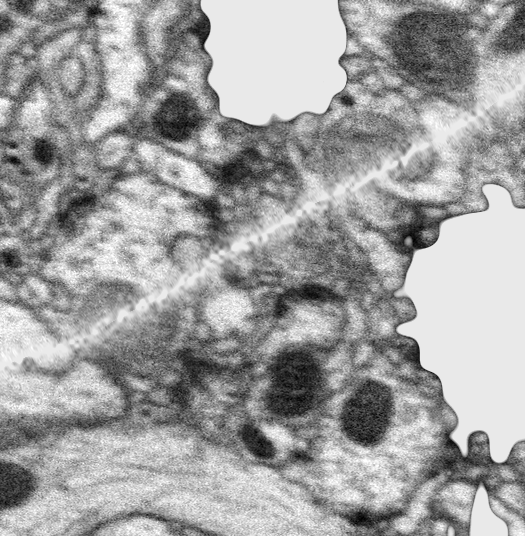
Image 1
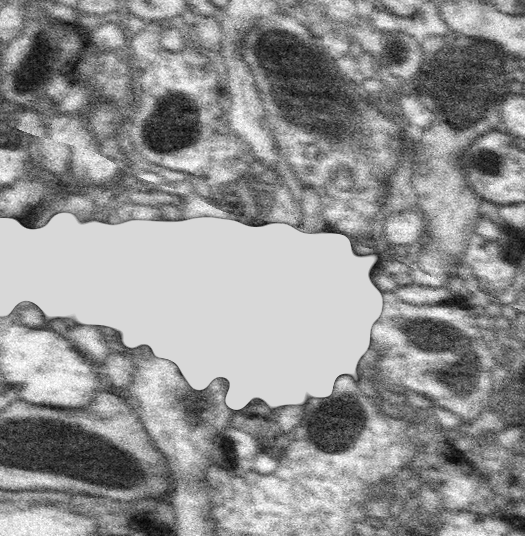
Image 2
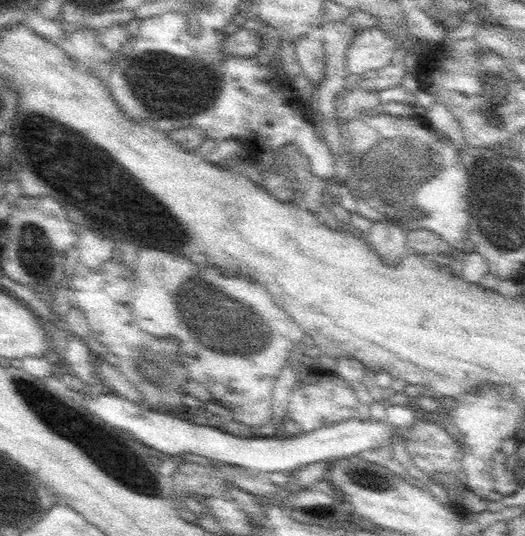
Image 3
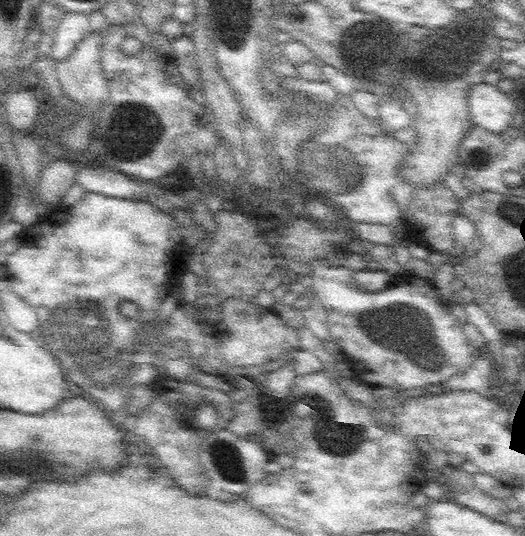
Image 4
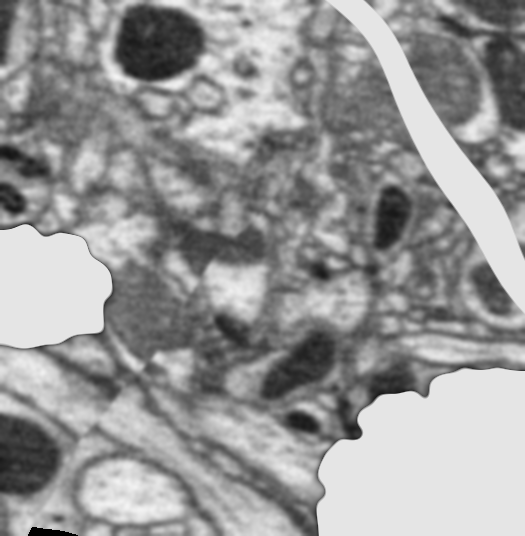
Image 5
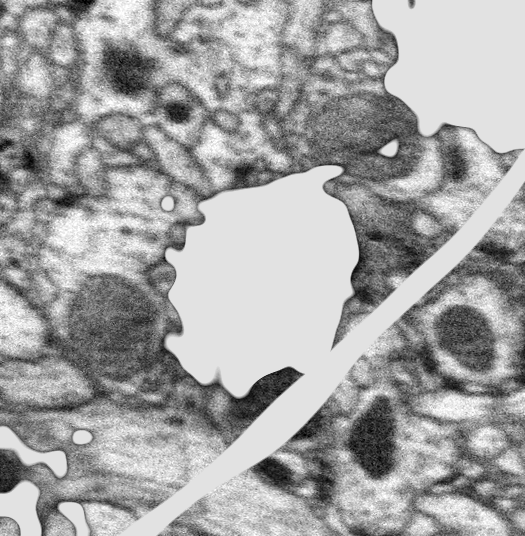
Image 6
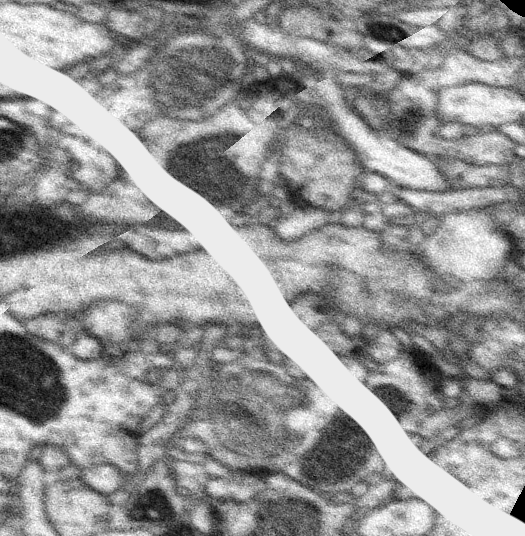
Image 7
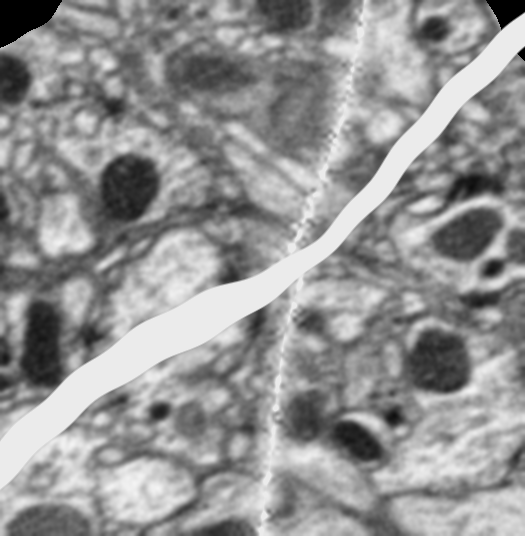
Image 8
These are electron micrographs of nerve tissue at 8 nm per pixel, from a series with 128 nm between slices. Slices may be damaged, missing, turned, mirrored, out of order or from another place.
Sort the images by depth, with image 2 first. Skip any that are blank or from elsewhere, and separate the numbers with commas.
2, 8, 4, 1, 6, 5, 7, 3

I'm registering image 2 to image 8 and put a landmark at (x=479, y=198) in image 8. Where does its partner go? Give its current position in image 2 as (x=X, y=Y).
(x=459, y=312)

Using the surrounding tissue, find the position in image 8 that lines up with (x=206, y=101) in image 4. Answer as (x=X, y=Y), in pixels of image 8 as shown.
(x=169, y=126)

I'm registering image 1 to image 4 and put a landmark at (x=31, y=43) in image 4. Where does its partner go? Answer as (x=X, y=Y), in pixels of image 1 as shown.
(x=84, y=23)

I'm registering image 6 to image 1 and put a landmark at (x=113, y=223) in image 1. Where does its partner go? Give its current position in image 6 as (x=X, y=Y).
(x=113, y=212)

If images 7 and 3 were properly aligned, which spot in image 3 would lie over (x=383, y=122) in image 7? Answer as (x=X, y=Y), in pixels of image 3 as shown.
(x=354, y=461)

